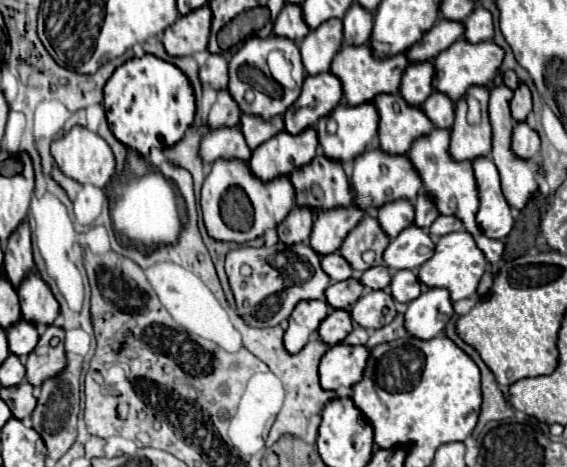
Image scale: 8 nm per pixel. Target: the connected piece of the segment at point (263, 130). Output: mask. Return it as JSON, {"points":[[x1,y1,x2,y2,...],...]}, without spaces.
{"points":[[242,115,240,117,240,131,246,139,246,145,254,151,258,149,264,141,272,139,274,135,278,135,284,129,282,125,282,117,274,117,274,121,258,121,258,117,250,117,250,115]]}

